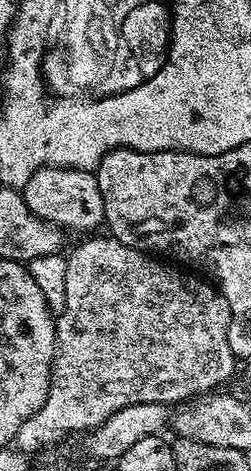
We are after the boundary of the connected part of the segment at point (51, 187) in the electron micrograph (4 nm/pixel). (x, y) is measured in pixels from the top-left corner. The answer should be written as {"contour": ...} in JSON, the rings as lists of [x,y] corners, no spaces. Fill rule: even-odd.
{"contour":[[[43,166],[42,169],[37,170],[36,173],[31,176],[26,186],[21,187],[21,196],[28,204],[30,211],[36,216],[40,216],[45,222],[53,222],[55,226],[61,228],[63,231],[69,232],[69,230],[90,230],[86,232],[94,232],[97,226],[101,227],[104,222],[104,200],[100,196],[100,184],[97,177],[91,171],[88,170],[75,170],[73,166]]]}

